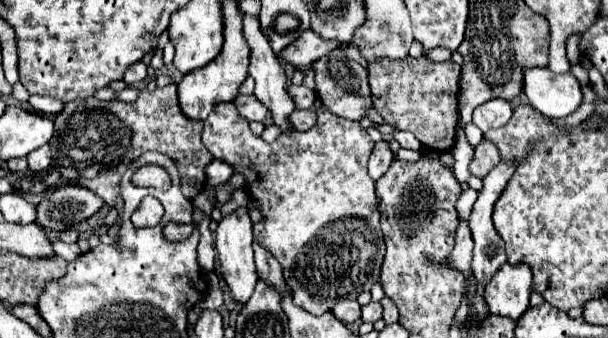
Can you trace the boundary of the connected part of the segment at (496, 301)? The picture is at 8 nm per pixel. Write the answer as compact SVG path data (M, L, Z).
M504 263L484 291L490 313L520 319L528 309L532 283L532 271L526 263Z

